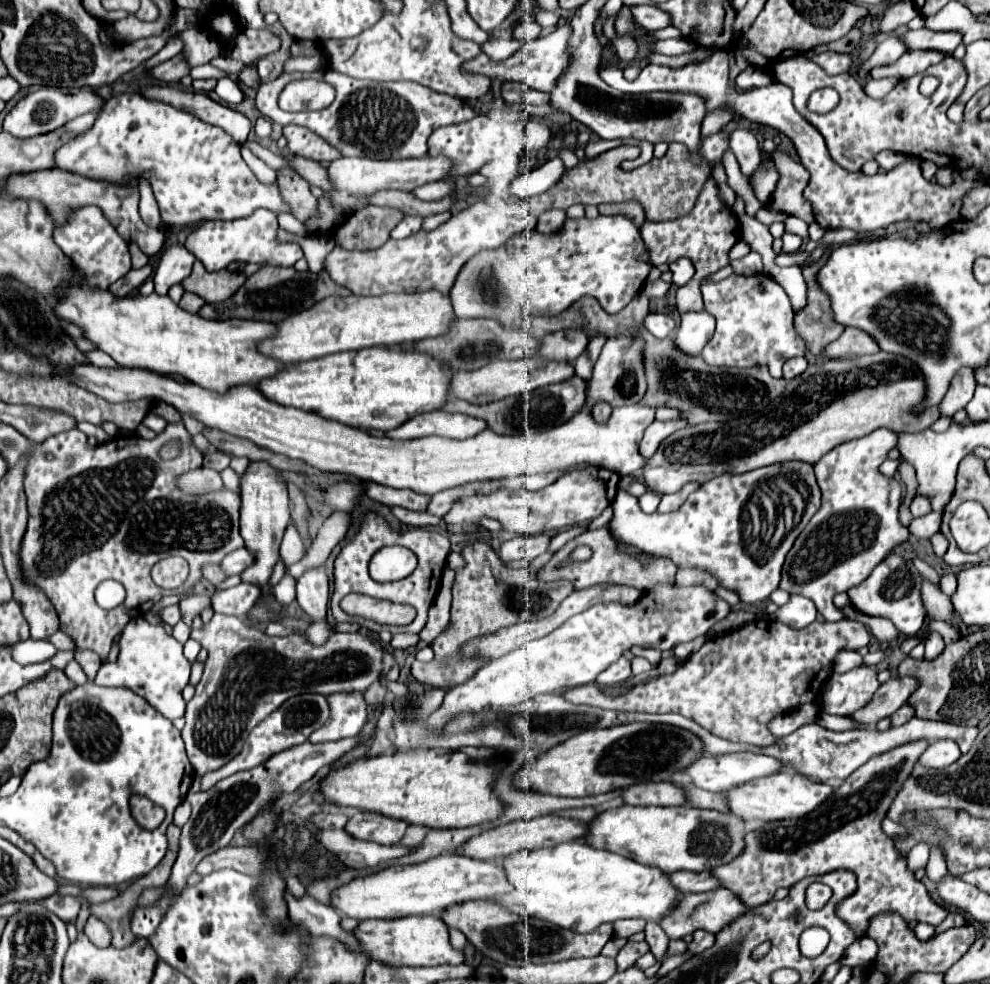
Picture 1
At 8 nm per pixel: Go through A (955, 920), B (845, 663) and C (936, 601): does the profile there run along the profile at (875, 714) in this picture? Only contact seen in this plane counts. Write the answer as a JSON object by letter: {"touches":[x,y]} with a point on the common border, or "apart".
{"A":"apart","B":"apart","C":"apart"}

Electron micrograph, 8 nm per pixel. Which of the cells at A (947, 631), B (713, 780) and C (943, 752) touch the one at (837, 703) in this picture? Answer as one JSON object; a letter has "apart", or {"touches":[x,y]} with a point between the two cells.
{"A":"apart","B":"apart","C":"apart"}

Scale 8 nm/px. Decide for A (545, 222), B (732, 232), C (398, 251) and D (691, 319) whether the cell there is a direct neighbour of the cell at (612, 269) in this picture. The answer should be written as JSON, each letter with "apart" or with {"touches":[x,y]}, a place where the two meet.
{"A":{"touches":[551,235]},"B":{"touches":[645,247]},"C":{"touches":[486,249]},"D":"apart"}

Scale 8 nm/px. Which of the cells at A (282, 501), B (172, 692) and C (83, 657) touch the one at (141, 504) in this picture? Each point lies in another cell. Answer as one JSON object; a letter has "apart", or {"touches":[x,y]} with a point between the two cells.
{"A":{"touches":[239,520]},"B":{"touches":[130,621]},"C":{"touches":[92,650]}}

